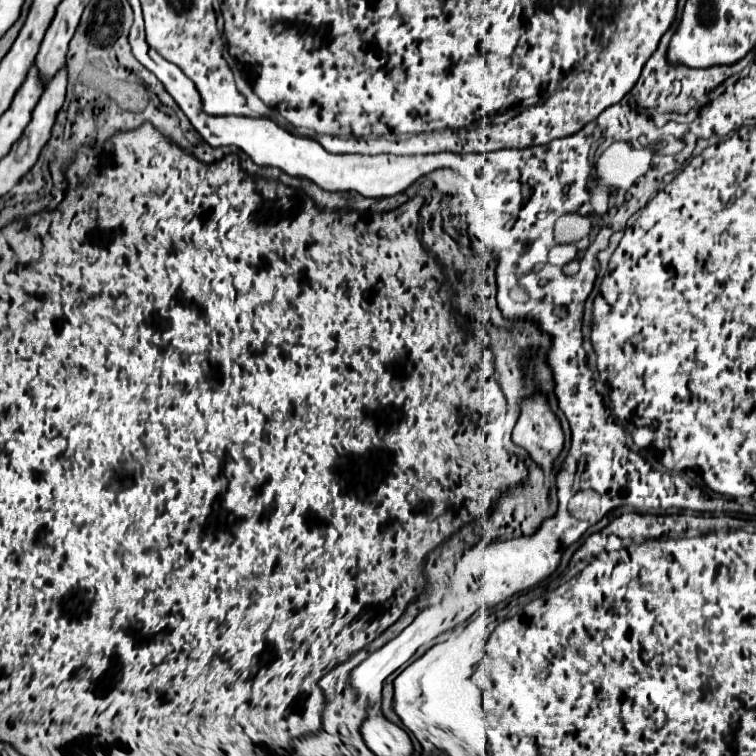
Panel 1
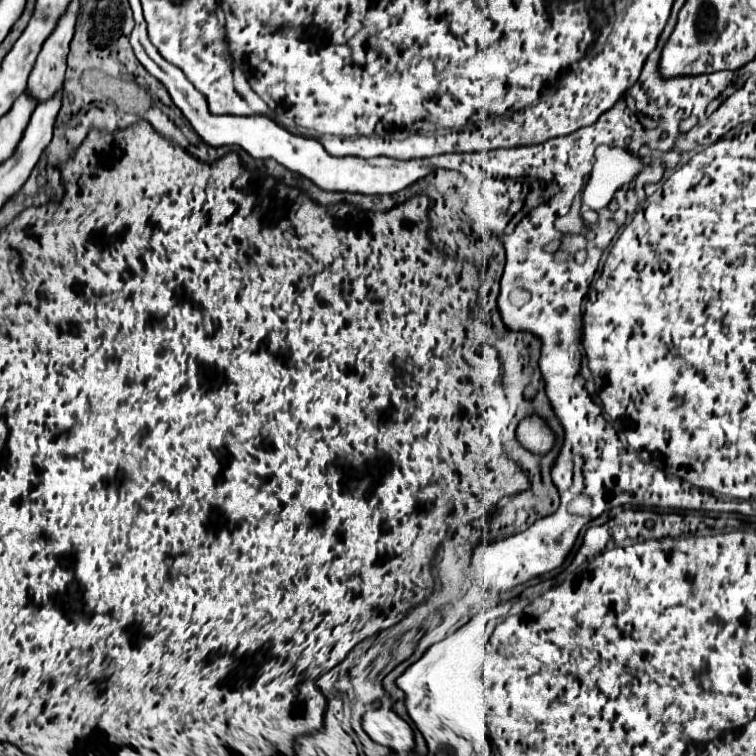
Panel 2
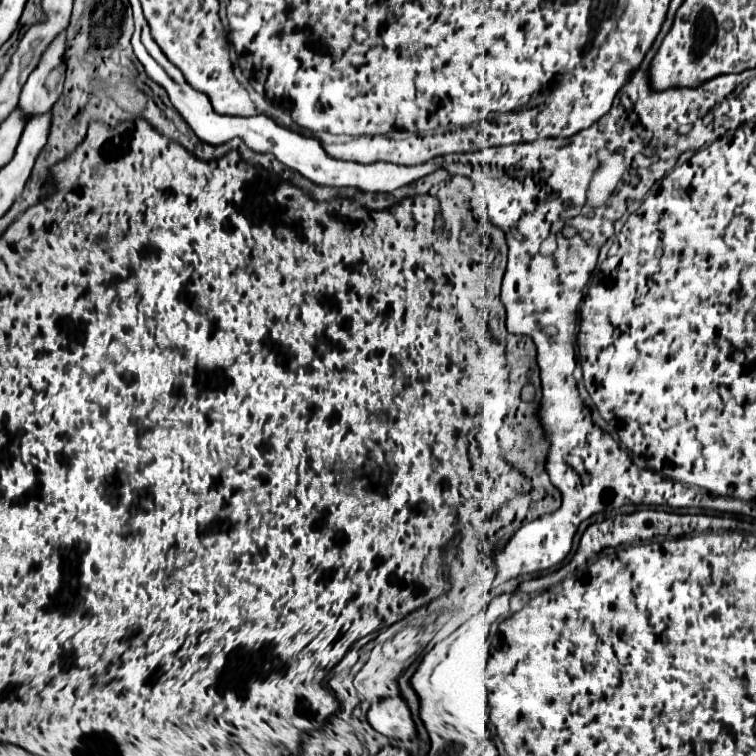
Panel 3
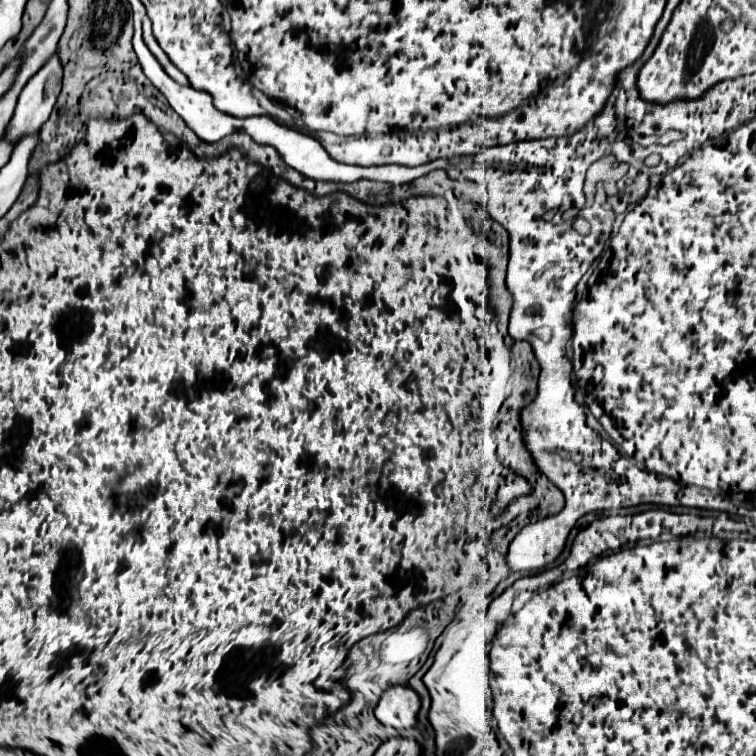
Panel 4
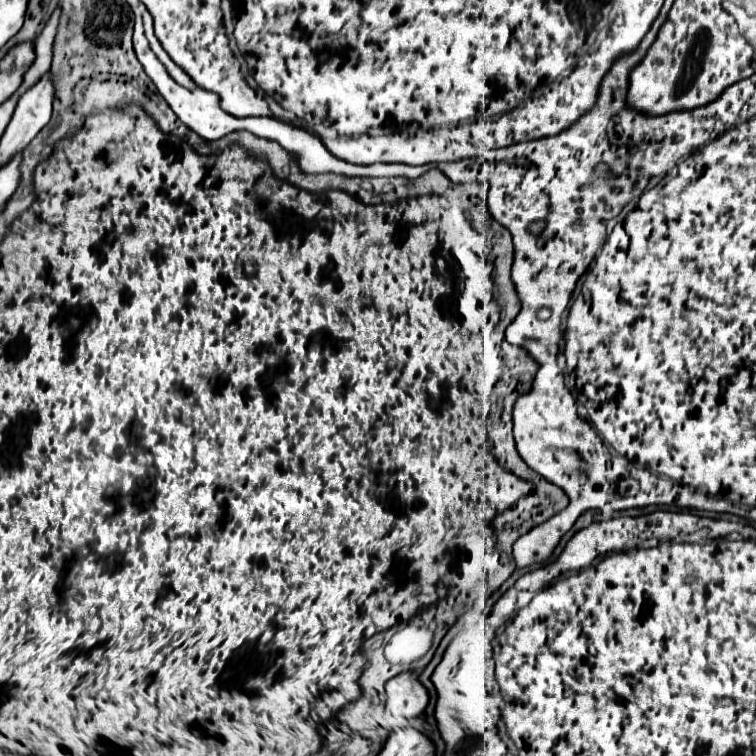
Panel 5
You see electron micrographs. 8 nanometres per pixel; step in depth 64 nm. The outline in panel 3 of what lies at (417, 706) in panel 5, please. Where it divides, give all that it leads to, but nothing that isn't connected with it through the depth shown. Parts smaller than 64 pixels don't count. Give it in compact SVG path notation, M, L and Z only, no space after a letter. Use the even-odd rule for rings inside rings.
M400 696L376 700L370 706L366 718L368 718L368 724L386 738L404 742L416 736L416 728L410 718L408 706Z

